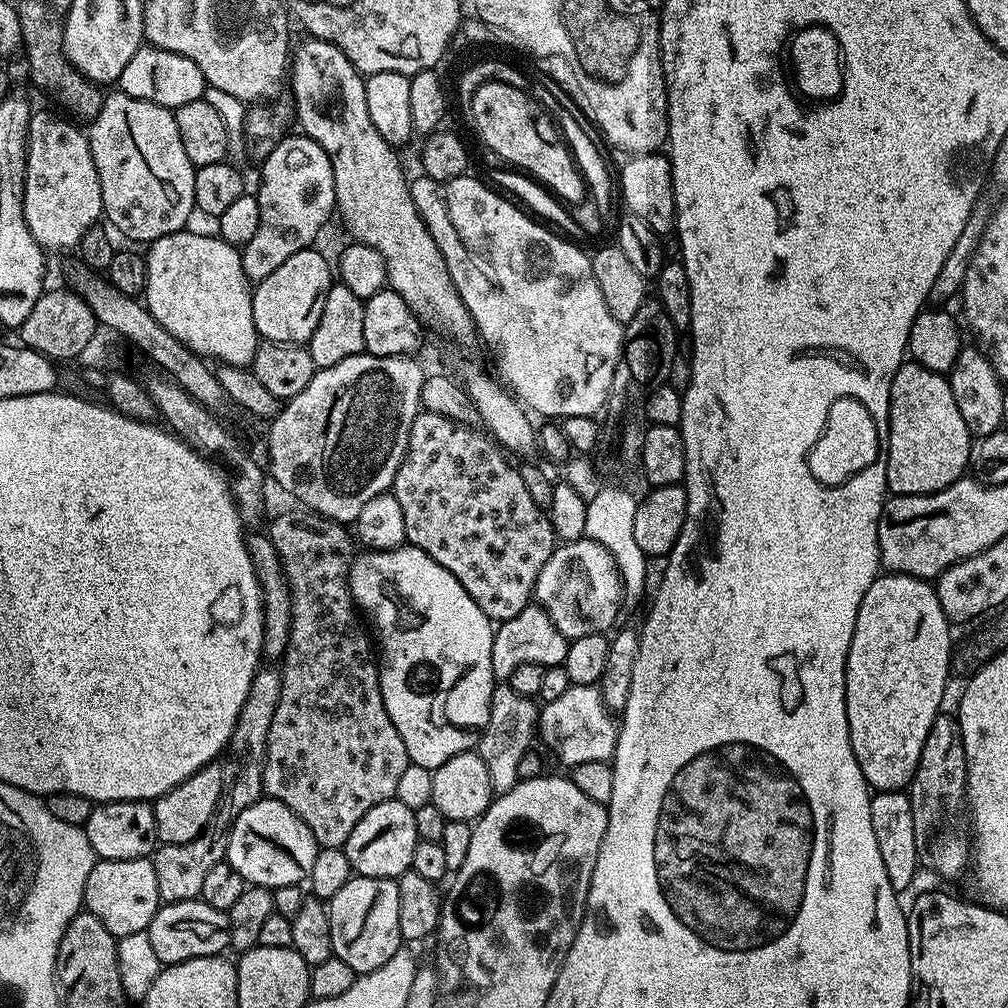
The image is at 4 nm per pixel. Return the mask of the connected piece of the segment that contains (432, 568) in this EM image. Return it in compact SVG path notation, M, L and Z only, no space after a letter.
M401 546L399 548L364 550L361 556L357 555L351 561L348 570L348 586L352 593L352 599L359 611L364 612L372 619L372 624L376 627L376 636L380 639L380 648L378 644L378 671L380 673L380 689L382 690L382 702L386 706L386 714L390 714L390 722L394 722L394 730L402 734L402 742L406 742L406 754L409 761L418 766L426 766L430 769L436 769L445 764L450 758L454 758L463 752L473 751L477 747L480 735L484 727L490 721L492 690L494 687L494 677L492 675L492 637L494 635L493 621L466 594L462 582L450 574L434 558L430 558L428 552L423 552L411 546Z

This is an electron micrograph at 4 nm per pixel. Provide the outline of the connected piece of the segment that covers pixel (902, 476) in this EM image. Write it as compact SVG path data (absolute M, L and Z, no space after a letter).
M915 362L901 364L892 379L888 403L888 492L898 496L925 496L950 487L969 471L968 459L973 443L974 438L970 430L966 430L966 421L958 411L958 402L954 402L949 377L934 370L926 370L926 366Z

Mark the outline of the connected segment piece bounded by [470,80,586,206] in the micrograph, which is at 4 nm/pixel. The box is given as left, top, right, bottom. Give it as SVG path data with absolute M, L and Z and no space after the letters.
M497 80L486 82L472 96L470 111L472 120L476 123L476 132L484 139L484 144L496 156L505 160L505 165L515 166L523 170L527 175L535 178L543 184L553 196L559 198L565 205L576 206L585 199L586 185L584 177L580 174L575 160L572 159L568 145L564 143L563 135L555 119L544 113L544 108L532 96L527 96L524 88L515 88L509 84L503 84Z

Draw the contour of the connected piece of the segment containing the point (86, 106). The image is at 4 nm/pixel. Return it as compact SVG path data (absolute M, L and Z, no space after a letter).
M43 7L41 8L28 8L20 12L22 52L23 55L28 55L28 72L32 75L32 84L38 91L45 92L58 107L65 108L60 110L67 113L73 121L91 122L94 118L98 118L98 110L102 110L105 93L101 85L93 84L86 79L65 58L64 29L61 21L48 20L49 13Z

